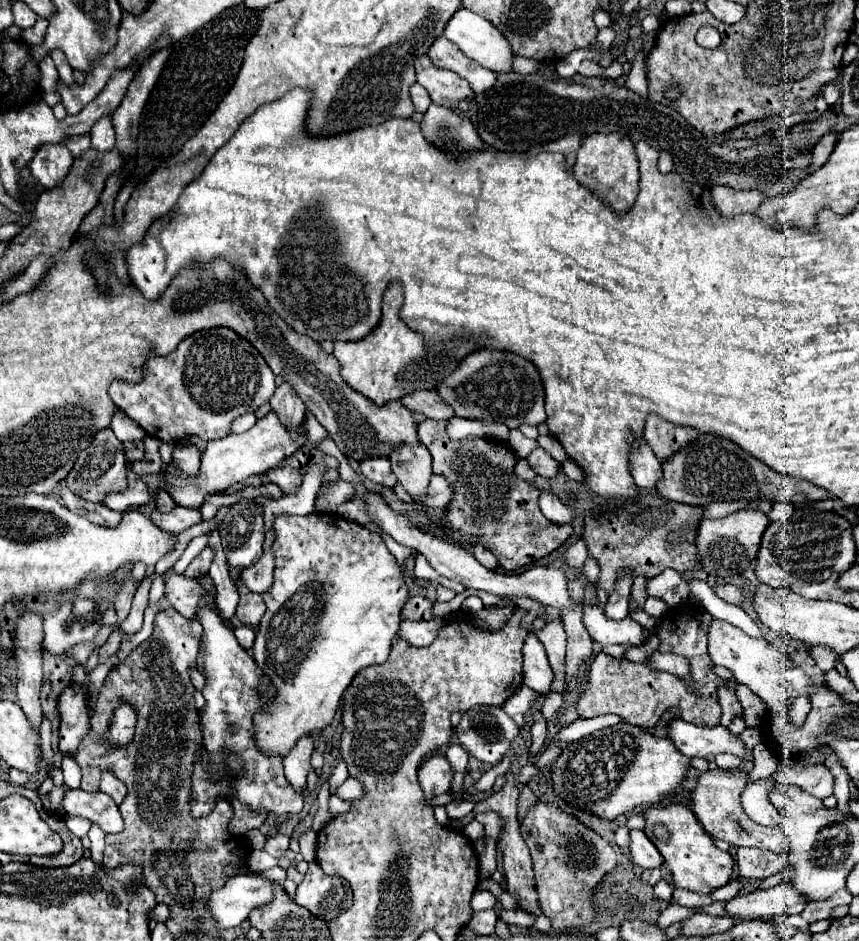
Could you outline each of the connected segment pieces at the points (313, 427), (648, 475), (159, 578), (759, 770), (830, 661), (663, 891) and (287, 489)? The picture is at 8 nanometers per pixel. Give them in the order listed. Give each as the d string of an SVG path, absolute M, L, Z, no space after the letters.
M306 413L304 431L306 431L306 437L308 437L308 441L310 441L310 443L318 443L318 441L322 441L322 439L328 435L328 433L326 433L326 429L322 429L322 425L314 419L314 415L312 415L312 413Z
M642 439L640 447L632 451L630 463L632 463L632 477L638 485L638 489L642 489L644 493L654 491L658 481L662 479L662 465L654 457L654 453L648 451L648 445L644 439Z
M156 575L150 587L150 603L160 603L164 597L164 575Z
M760 743L754 749L754 761L752 763L754 763L754 767L750 771L750 781L758 781L758 779L764 779L764 777L772 777L776 773L778 757L768 745Z
M810 647L810 657L816 661L816 665L818 665L822 671L834 669L836 655L834 655L834 653L828 653L828 649L816 649L816 647Z
M661 879L658 885L654 887L654 893L660 897L660 899L665 901L671 901L673 895L674 887L667 883L665 879Z
M282 467L282 469L272 469L268 473L268 481L276 483L282 493L294 493L300 485L302 485L302 477L298 471L290 469L290 467Z

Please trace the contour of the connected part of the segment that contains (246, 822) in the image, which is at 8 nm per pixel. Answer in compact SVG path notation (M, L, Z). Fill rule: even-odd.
M232 801L232 807L234 807L234 819L228 825L230 835L244 835L250 829L260 829L260 825L266 821L264 815L252 813L248 807L240 805L238 801Z

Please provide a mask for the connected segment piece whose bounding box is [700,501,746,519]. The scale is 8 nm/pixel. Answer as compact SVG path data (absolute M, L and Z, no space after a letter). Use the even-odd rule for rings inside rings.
M738 501L738 503L712 503L706 507L700 507L700 517L726 517L738 509L742 509L746 503Z

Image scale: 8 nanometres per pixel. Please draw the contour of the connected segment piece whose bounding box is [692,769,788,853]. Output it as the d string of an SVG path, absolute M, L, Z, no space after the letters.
M708 769L698 777L696 789L692 793L692 803L694 803L694 813L702 827L714 837L714 839L724 839L734 847L764 847L774 853L784 853L788 845L788 837L780 833L780 827L764 827L760 823L754 823L742 809L740 805L740 793L742 787L748 783L748 771L724 771L724 769Z

